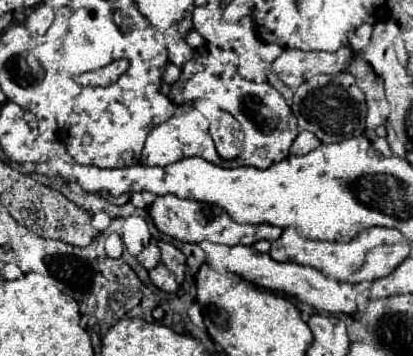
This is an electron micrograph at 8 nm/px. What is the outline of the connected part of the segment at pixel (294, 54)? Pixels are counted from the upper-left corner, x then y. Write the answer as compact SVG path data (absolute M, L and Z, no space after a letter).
M342 47L336 53L326 51L300 51L284 49L280 57L270 65L274 75L278 75L288 87L296 89L300 83L308 81L318 73L338 73L348 67L352 51Z

